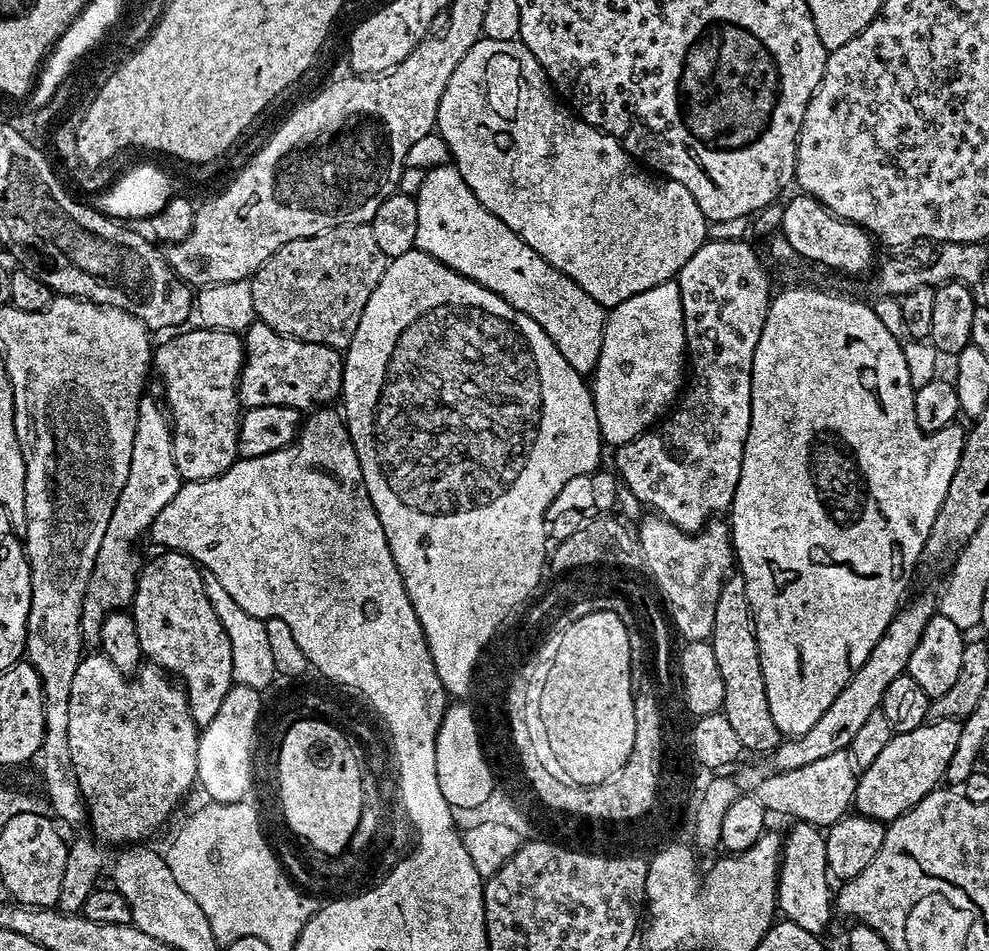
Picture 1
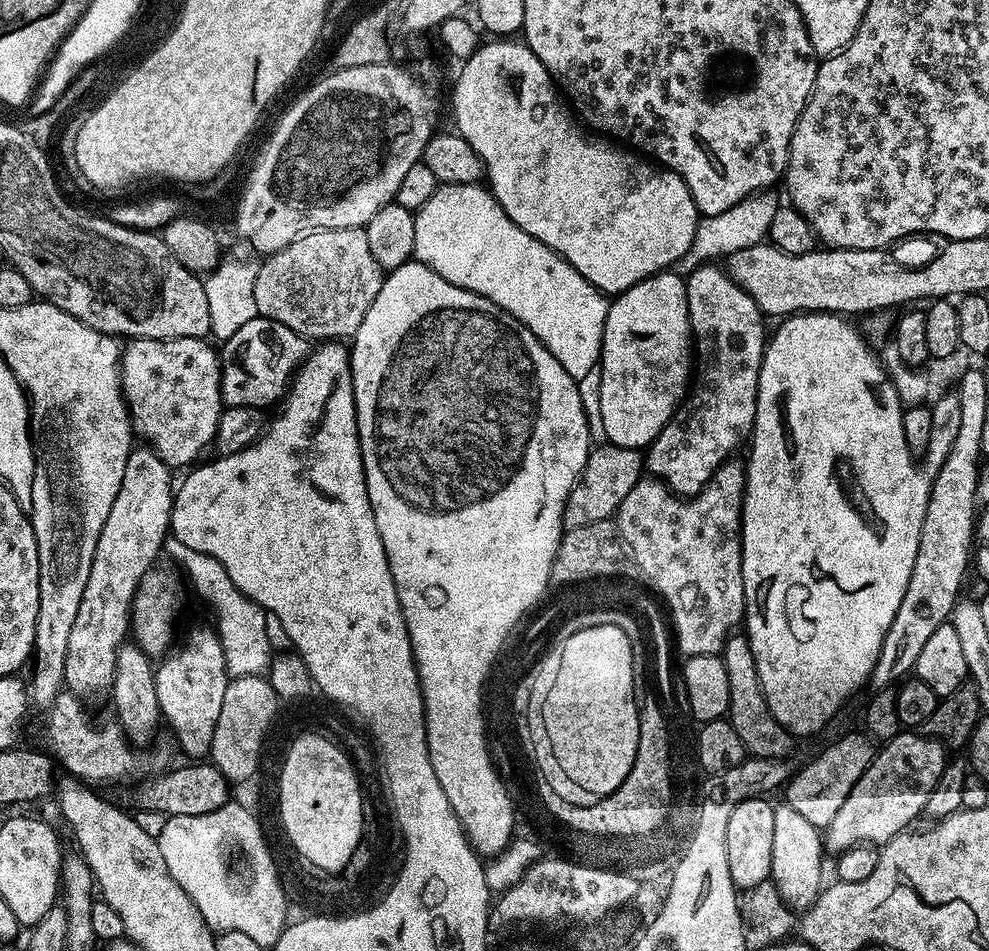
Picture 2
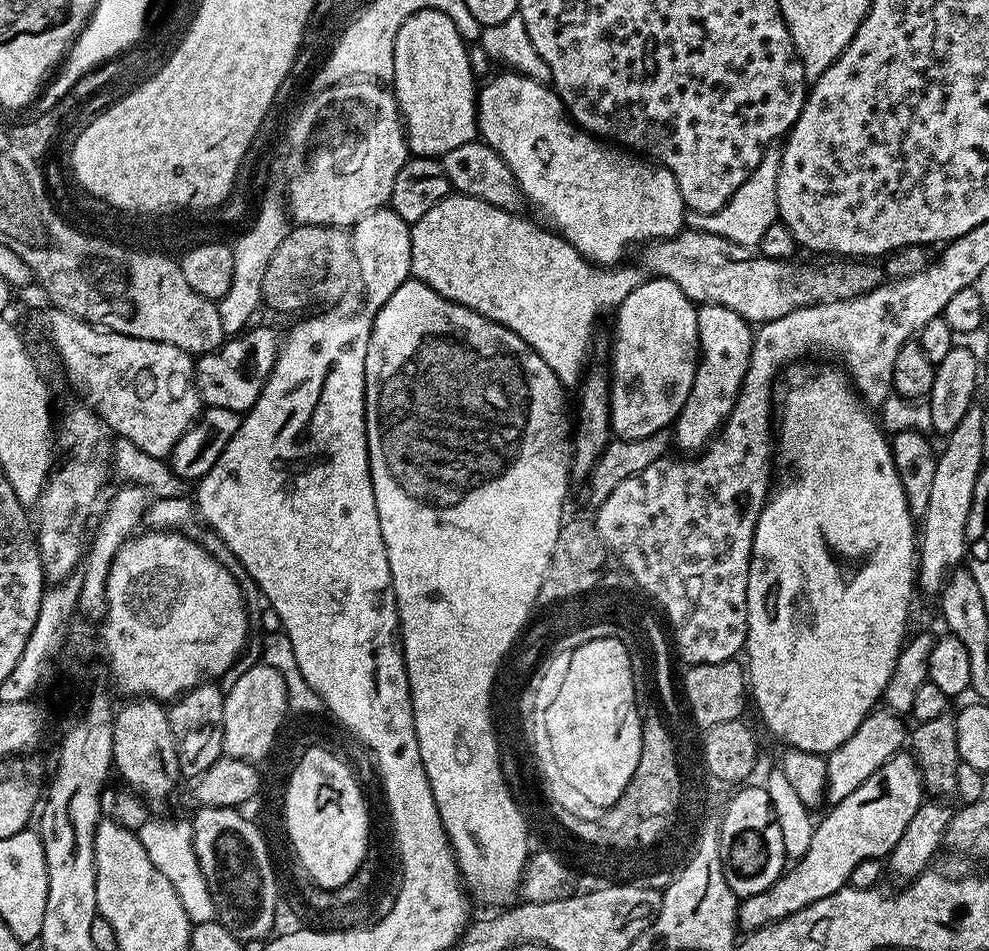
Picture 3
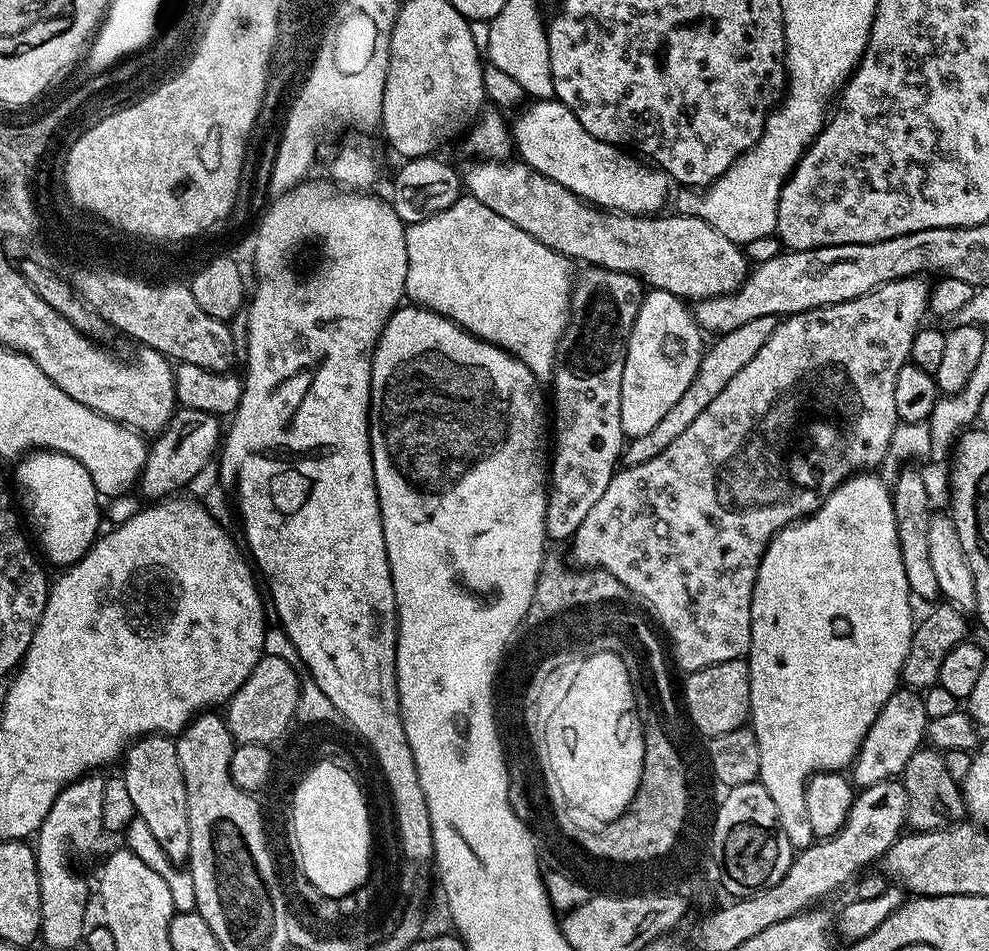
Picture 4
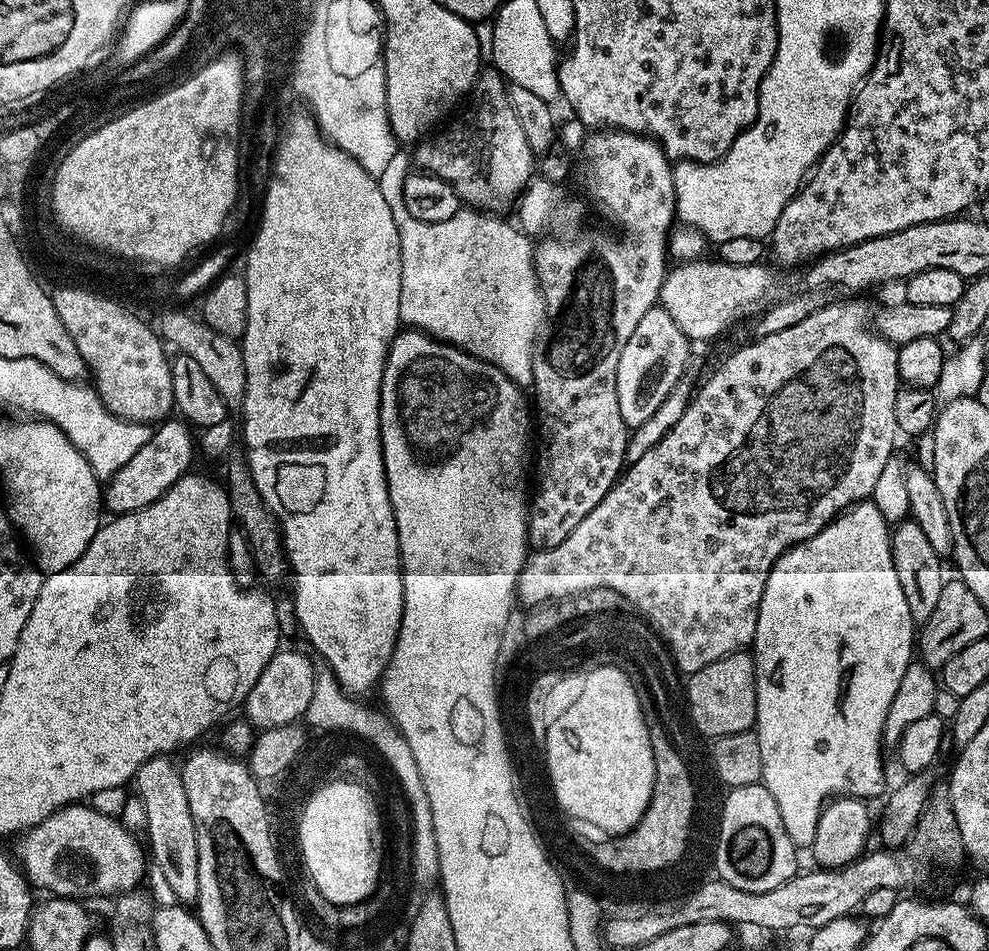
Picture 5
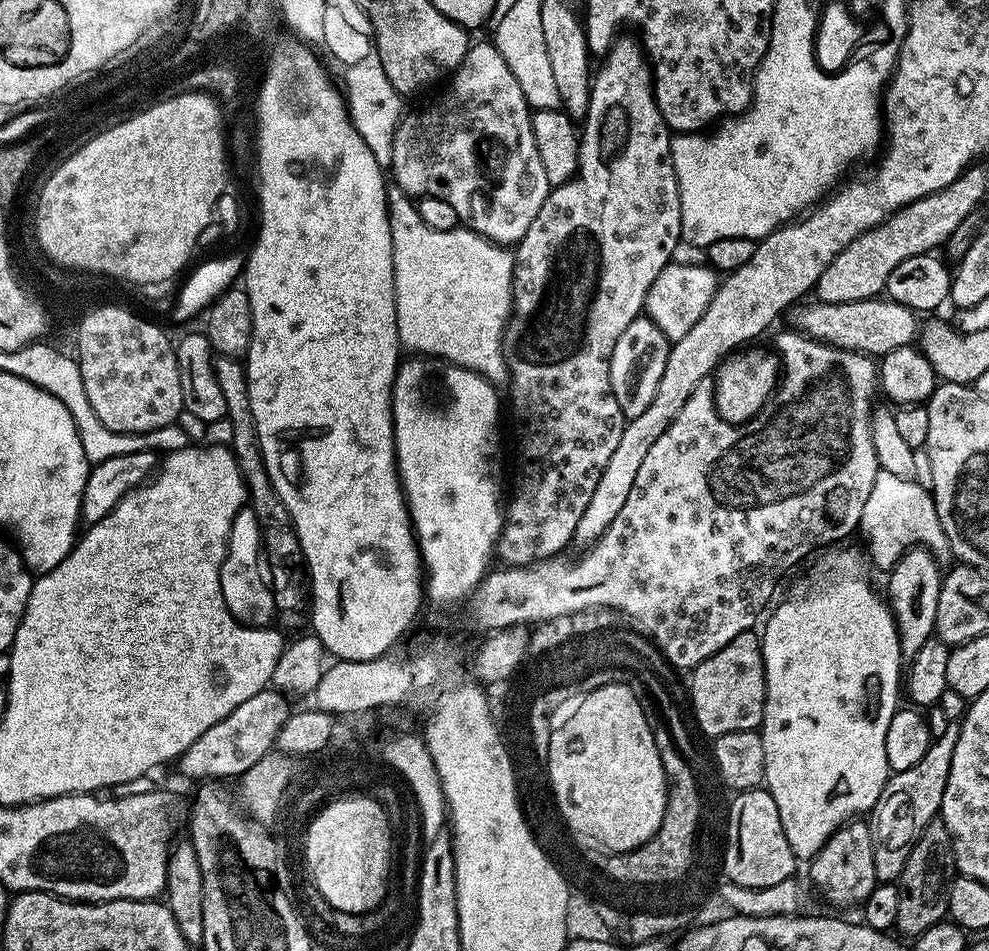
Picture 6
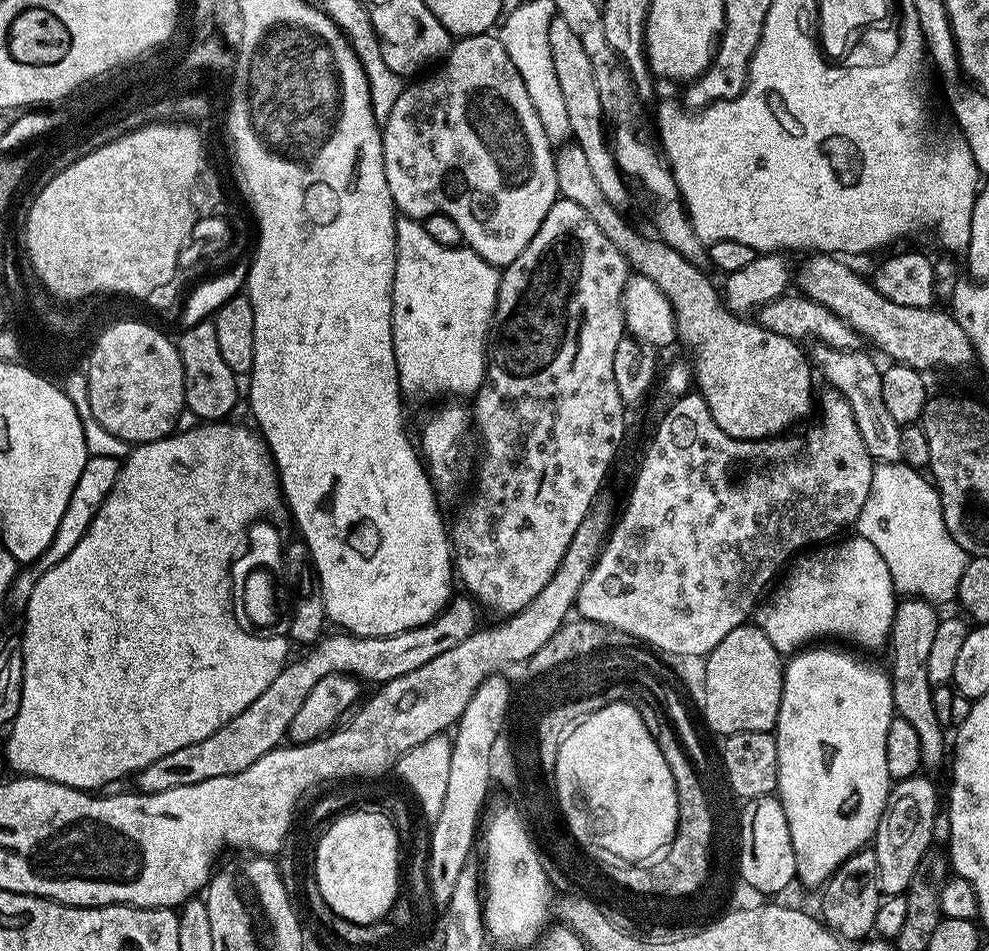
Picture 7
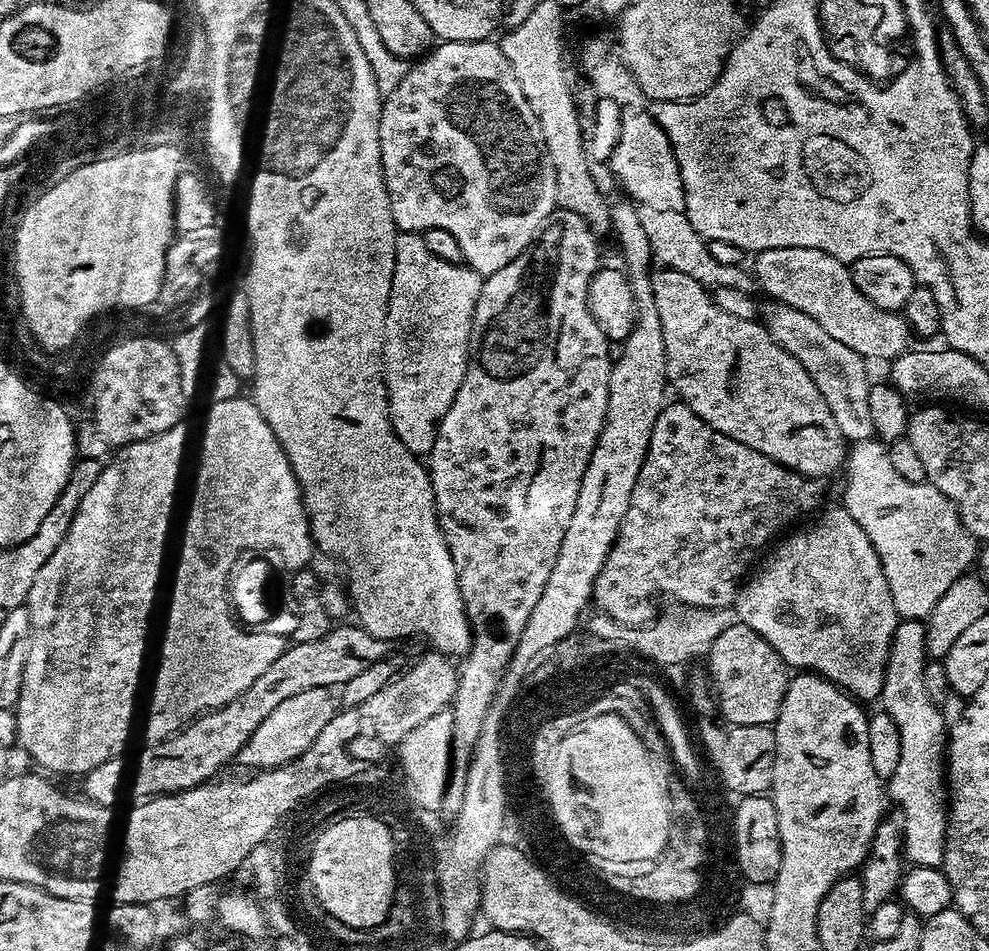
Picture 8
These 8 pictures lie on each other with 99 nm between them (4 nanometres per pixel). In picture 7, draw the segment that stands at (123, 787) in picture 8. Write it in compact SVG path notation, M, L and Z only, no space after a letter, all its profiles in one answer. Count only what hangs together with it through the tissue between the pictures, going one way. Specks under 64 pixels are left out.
M461 595L449 600L443 611L430 622L402 630L393 636L325 635L320 638L325 640L318 641L316 649L309 656L285 664L278 678L274 678L274 682L270 682L270 686L266 686L266 690L262 690L262 694L258 694L258 698L254 698L254 702L242 710L242 714L226 722L226 726L210 734L210 738L202 738L202 742L184 746L143 768L135 775L135 787L144 793L158 793L164 789L177 788L178 785L192 785L206 778L224 777L244 770L285 739L298 706L306 702L306 694L310 694L310 690L314 690L322 678L343 674L355 676L364 682L369 680L372 686L389 684L402 674L410 674L410 670L418 670L418 666L424 666L430 662L430 658L452 650L478 628L477 605L467 595Z

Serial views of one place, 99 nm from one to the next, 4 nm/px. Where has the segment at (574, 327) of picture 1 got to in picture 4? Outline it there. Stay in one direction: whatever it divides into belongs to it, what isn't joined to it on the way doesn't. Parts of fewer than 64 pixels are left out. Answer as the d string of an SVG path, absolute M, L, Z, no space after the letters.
M467 194L461 195L460 199L454 202L454 206L442 210L442 214L434 214L434 218L426 218L426 222L407 225L404 233L406 234L406 258L408 259L406 286L404 287L407 299L413 305L442 314L447 320L452 320L457 324L459 328L466 329L470 335L491 344L497 344L498 347L507 350L511 356L516 356L523 364L530 366L530 370L539 380L551 381L552 371L556 365L556 351L568 325L568 313L572 311L573 261L550 250L550 246L542 246L542 242L538 242L538 238L530 238L530 234L526 234L526 230L518 230L518 226L514 226L514 222L506 222L506 218L494 214L494 210L482 206L482 202L478 202Z

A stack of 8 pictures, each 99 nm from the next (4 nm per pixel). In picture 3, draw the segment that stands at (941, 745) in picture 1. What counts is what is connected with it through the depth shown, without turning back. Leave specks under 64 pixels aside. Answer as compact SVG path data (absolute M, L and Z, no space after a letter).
M904 750L897 752L881 768L874 770L874 774L870 774L870 778L866 778L866 782L862 782L862 786L858 786L858 790L854 790L854 794L849 794L848 797L842 798L842 802L831 805L827 809L829 812L818 820L812 829L810 850L806 850L803 858L795 861L784 875L779 876L773 882L770 888L762 890L762 894L745 896L739 901L739 927L745 933L753 932L770 922L778 922L782 918L810 906L810 902L830 898L830 894L834 894L839 888L848 884L850 874L854 874L854 866L858 866L858 862L880 860L894 850L898 838L902 838L902 833L906 831L910 818L914 818L918 806L924 803L925 799L924 780L920 776L920 767L916 765L915 756Z

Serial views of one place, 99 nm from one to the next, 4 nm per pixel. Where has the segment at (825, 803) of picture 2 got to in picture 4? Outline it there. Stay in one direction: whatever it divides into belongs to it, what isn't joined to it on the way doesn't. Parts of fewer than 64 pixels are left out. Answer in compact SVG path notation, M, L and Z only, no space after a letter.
M907 686L897 687L892 697L882 706L878 718L870 726L866 738L850 765L850 779L857 789L869 788L883 780L903 777L906 762L914 758L916 751L925 743L929 718L923 695Z

